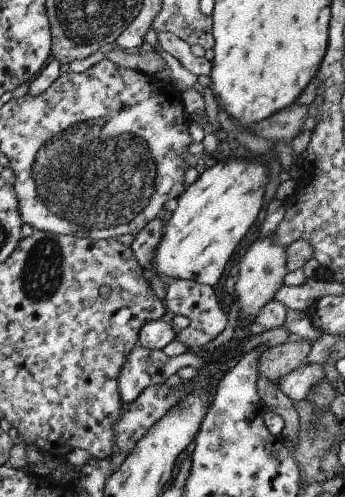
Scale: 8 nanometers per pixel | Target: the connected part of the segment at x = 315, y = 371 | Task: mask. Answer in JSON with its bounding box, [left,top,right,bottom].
[278,364,324,402]

